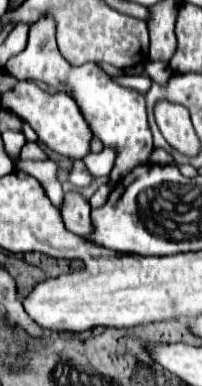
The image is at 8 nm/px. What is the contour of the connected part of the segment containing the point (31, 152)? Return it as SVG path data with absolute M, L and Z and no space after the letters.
M27 141L27 143L23 145L19 157L21 157L21 159L47 159L47 155L43 153L43 149L41 149L37 143L33 143L33 141Z

